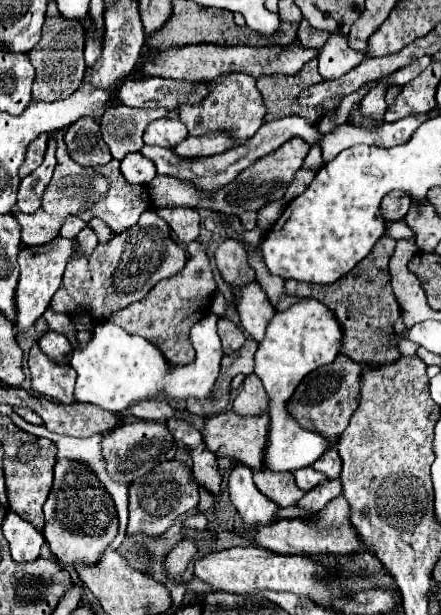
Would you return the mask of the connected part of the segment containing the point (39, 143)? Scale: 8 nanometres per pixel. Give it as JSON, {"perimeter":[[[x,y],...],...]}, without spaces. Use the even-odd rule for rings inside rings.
{"perimeter":[[[41,134],[41,136],[37,136],[37,138],[29,144],[27,154],[25,154],[25,162],[23,162],[21,168],[19,168],[19,176],[21,176],[21,178],[29,176],[35,168],[41,166],[43,158],[45,158],[45,150],[47,150],[47,140],[49,140],[49,134]]]}

